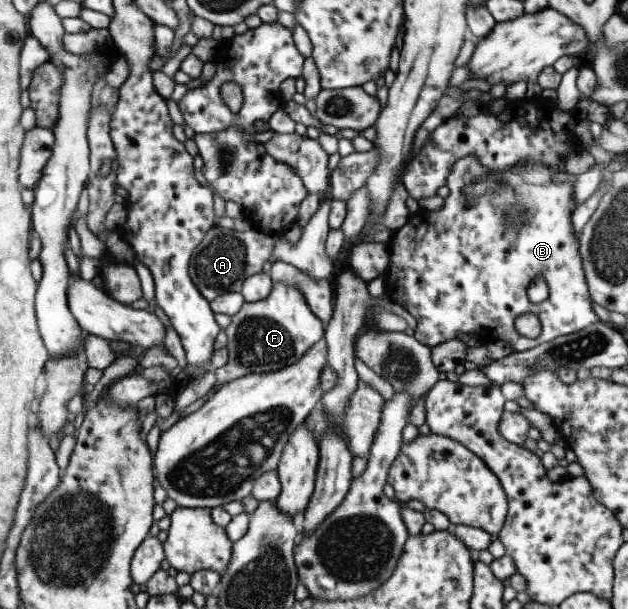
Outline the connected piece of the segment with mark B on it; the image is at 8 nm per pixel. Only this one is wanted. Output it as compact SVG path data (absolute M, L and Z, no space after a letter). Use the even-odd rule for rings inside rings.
M469 155L469 157L463 157L463 159L457 159L452 165L451 173L447 176L446 186L450 189L449 195L444 198L444 203L439 210L426 210L420 208L414 214L410 214L408 222L393 232L393 236L389 241L389 267L385 270L383 281L385 281L385 295L391 303L400 305L409 313L413 315L417 320L417 327L414 330L413 336L415 336L423 345L435 347L440 343L445 343L451 339L457 339L457 335L461 333L470 333L479 343L483 346L489 345L489 343L495 343L495 341L507 341L510 347L515 352L527 351L533 349L537 345L547 343L556 337L562 335L571 335L576 331L581 331L585 327L589 327L594 323L599 323L601 320L595 314L593 308L591 308L592 299L588 291L587 281L585 281L585 270L582 266L582 259L579 253L579 238L574 232L572 223L572 213L576 208L576 203L573 199L573 186L577 176L569 174L568 172L556 172L549 166L543 164L532 164L529 160L518 161L515 165L510 167L511 170L506 172L498 172L497 170L490 170L484 165L479 163L475 155ZM486 175L494 175L496 179L500 179L500 186L494 188L489 186L481 195L474 195L472 201L466 198L464 189L474 183L478 183L482 177ZM534 277L542 277L545 279L545 284L549 286L548 297L541 303L532 302L527 294L527 288L531 284L531 279ZM522 313L534 313L539 317L542 322L541 334L537 338L527 338L517 332L514 326L515 318Z

